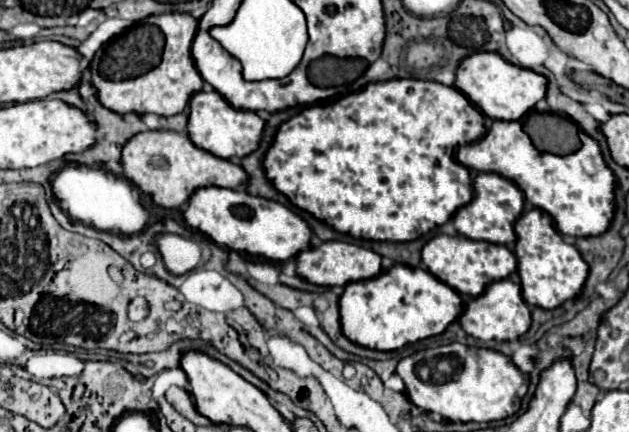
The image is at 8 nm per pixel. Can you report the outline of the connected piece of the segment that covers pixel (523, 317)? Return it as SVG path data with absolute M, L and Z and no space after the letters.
M498 280L492 282L482 296L474 298L470 304L466 304L464 314L460 316L460 324L466 334L482 340L482 342L506 342L516 340L522 334L526 334L532 326L532 314L522 298L522 288L518 280Z

